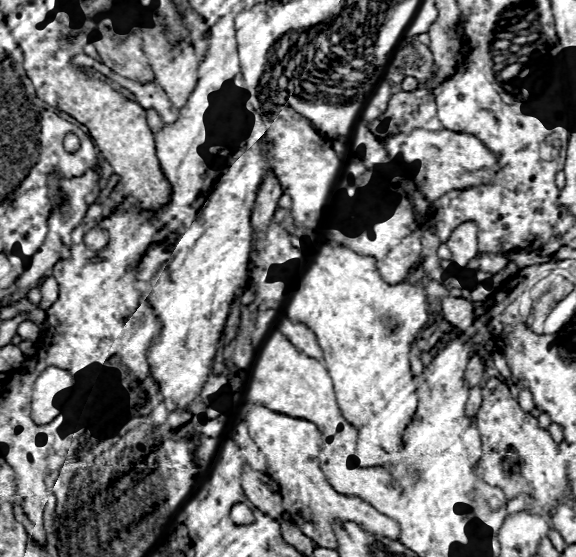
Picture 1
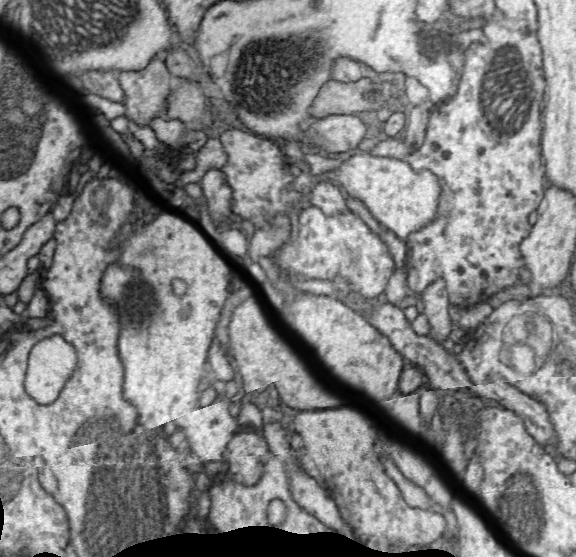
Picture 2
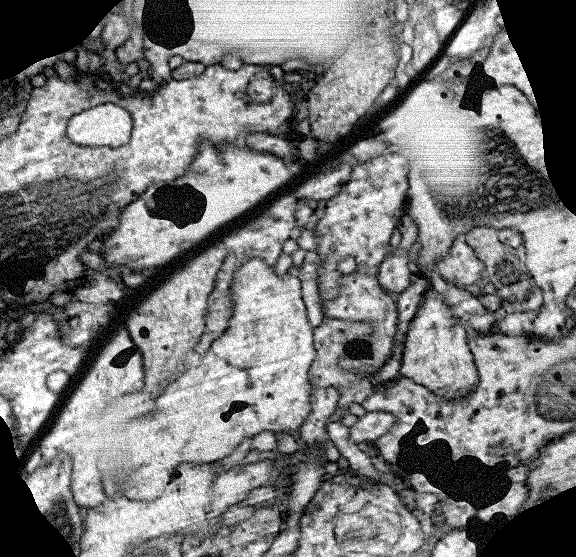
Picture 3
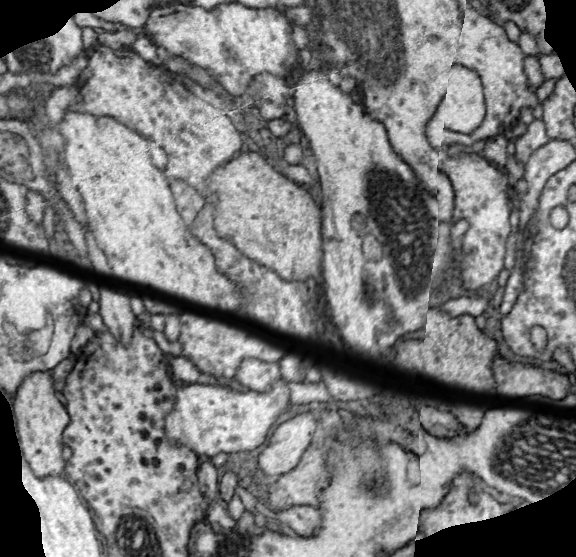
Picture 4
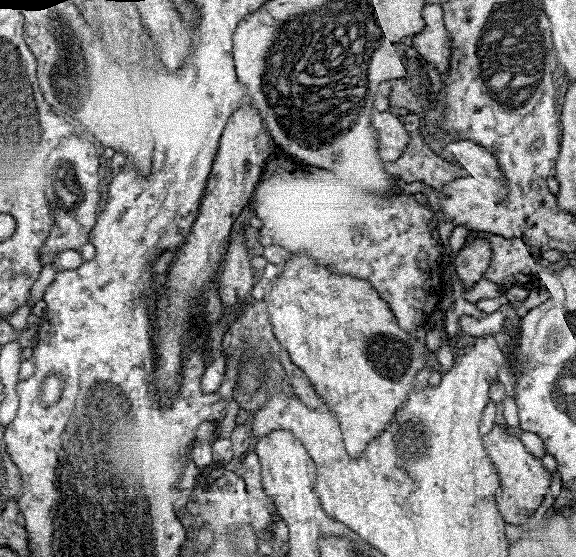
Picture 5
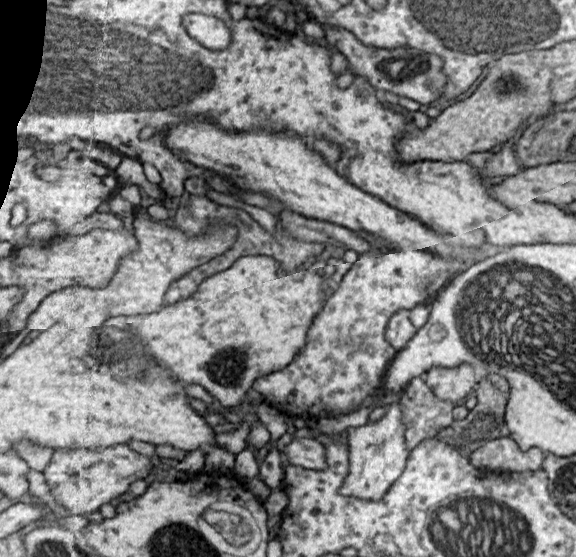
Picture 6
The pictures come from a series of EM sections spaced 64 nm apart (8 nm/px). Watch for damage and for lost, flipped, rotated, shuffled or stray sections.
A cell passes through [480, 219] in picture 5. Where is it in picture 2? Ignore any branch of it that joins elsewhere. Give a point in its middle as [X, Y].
[403, 202]

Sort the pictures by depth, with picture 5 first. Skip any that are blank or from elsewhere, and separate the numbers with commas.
5, 6, 1, 3, 2, 4

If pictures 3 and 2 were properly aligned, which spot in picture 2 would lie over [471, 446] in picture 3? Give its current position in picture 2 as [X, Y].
[501, 216]

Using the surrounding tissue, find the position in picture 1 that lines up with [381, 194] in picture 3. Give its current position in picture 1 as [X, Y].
[303, 144]

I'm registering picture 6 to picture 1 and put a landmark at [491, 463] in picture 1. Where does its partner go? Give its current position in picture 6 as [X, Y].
[73, 455]

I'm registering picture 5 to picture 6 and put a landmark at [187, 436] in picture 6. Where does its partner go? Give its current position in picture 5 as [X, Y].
[470, 391]

